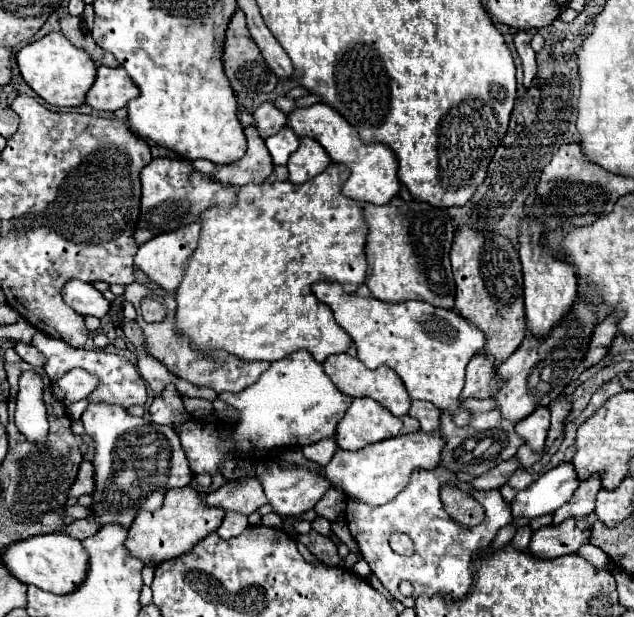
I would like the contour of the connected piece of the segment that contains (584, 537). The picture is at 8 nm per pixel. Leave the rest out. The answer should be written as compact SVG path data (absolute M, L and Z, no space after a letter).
M570 518L558 526L546 526L532 532L528 552L540 560L574 554L590 538L590 526L584 518Z

